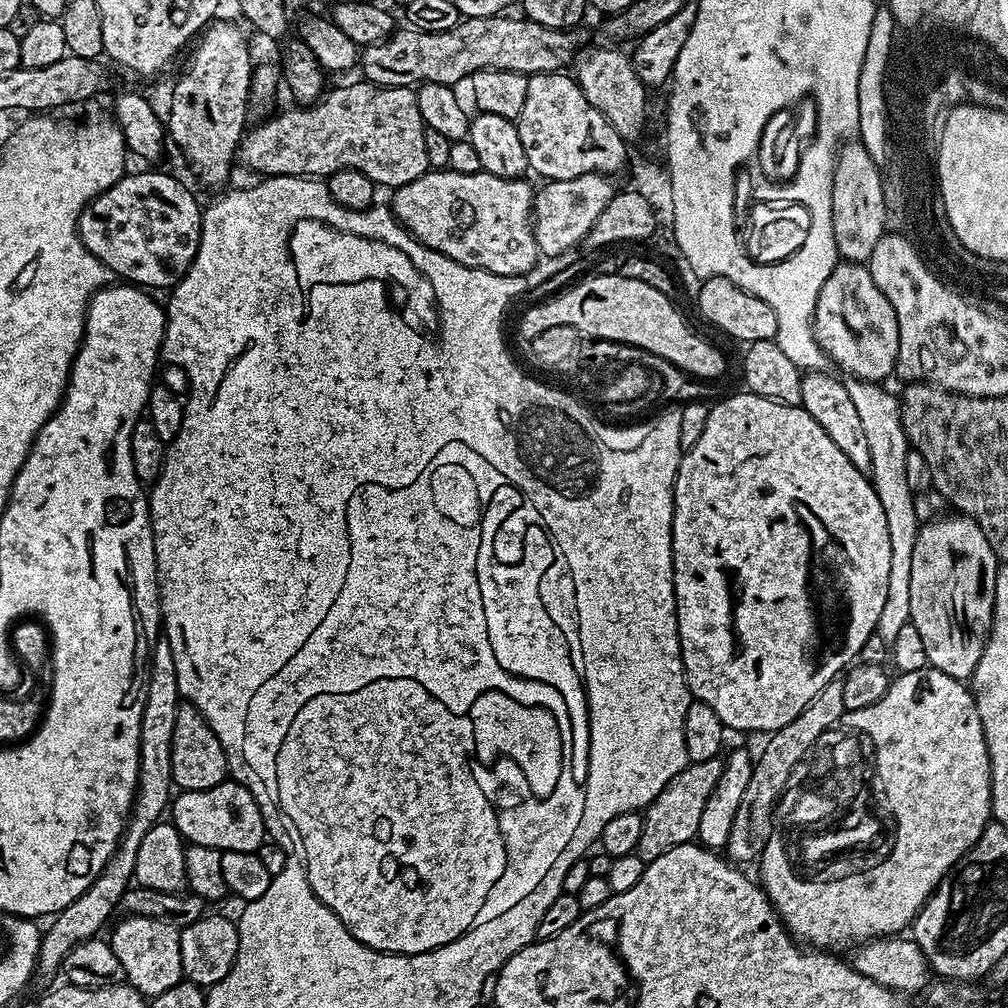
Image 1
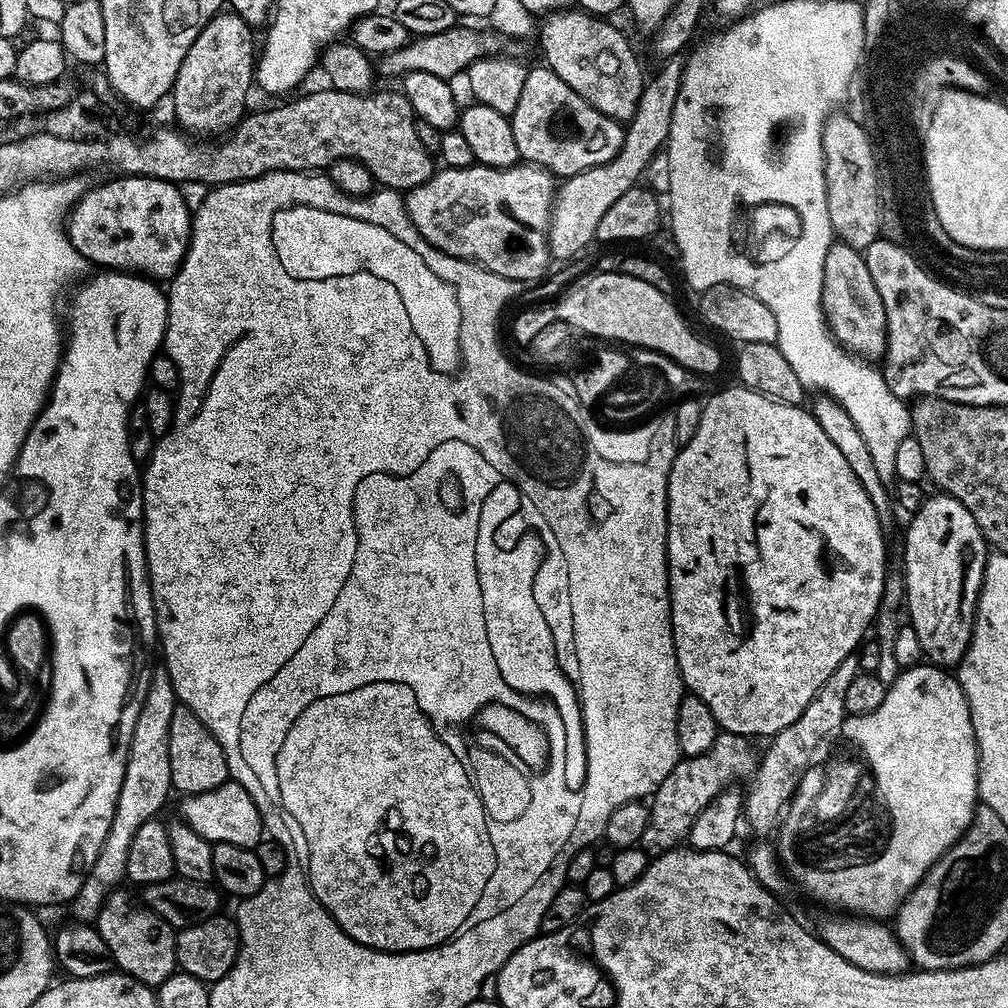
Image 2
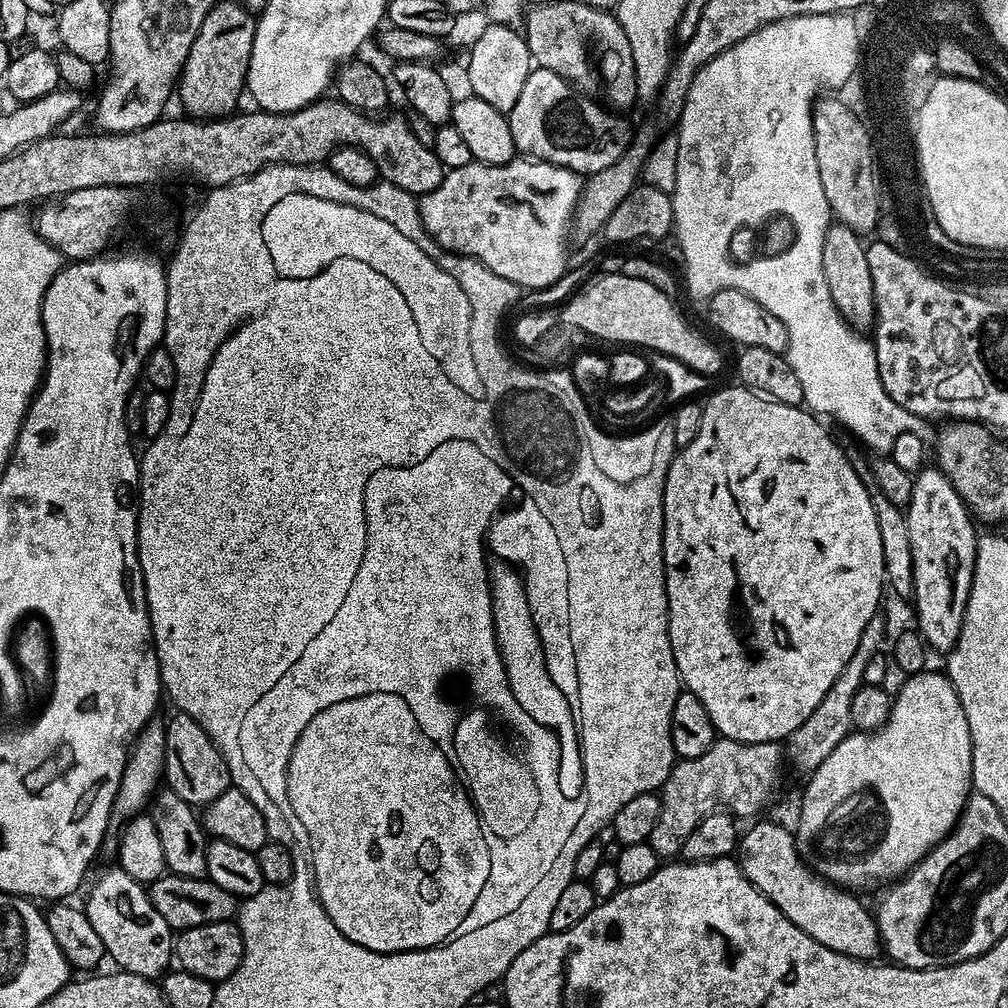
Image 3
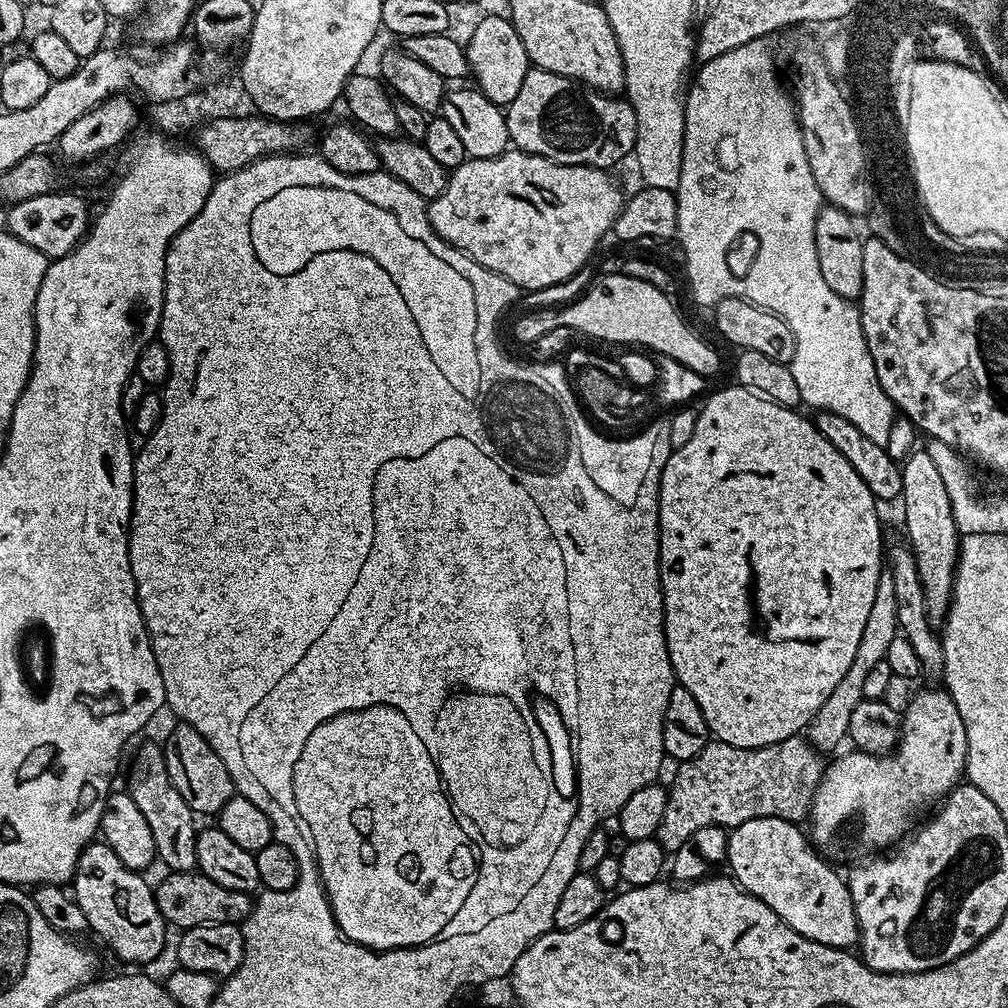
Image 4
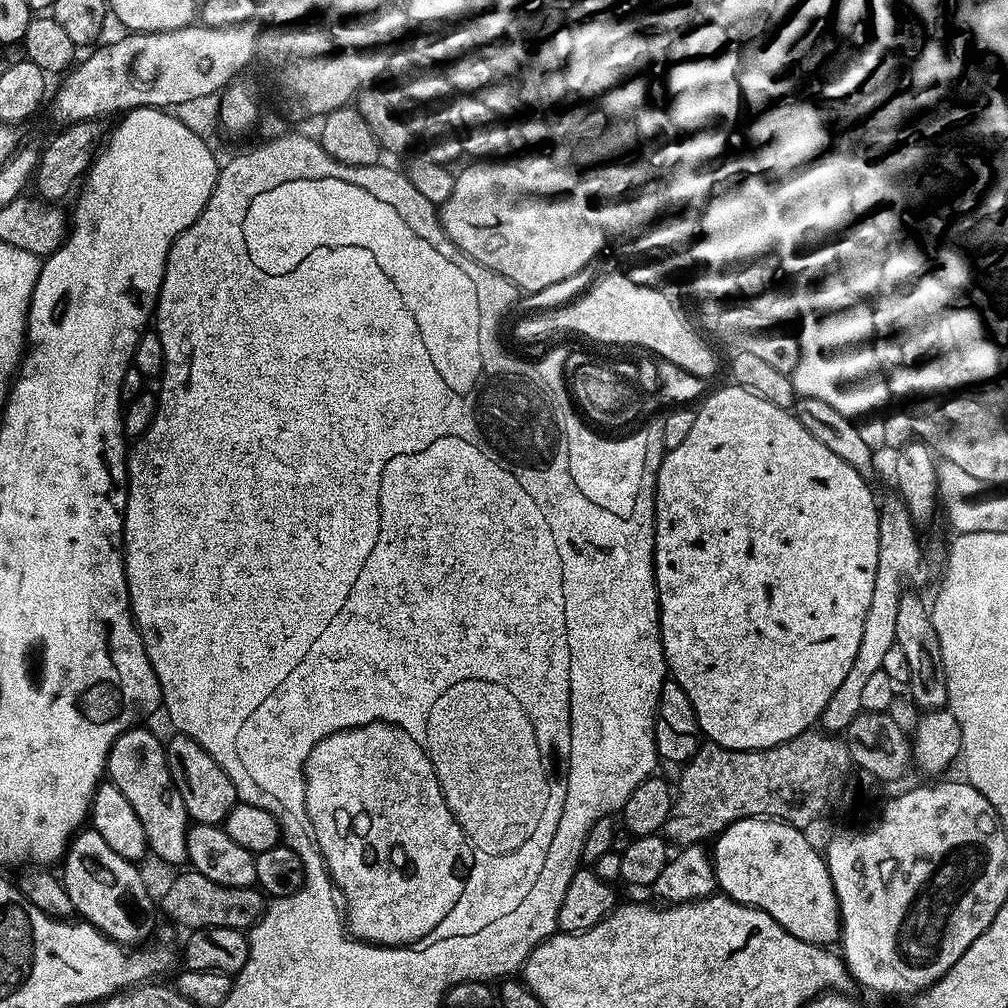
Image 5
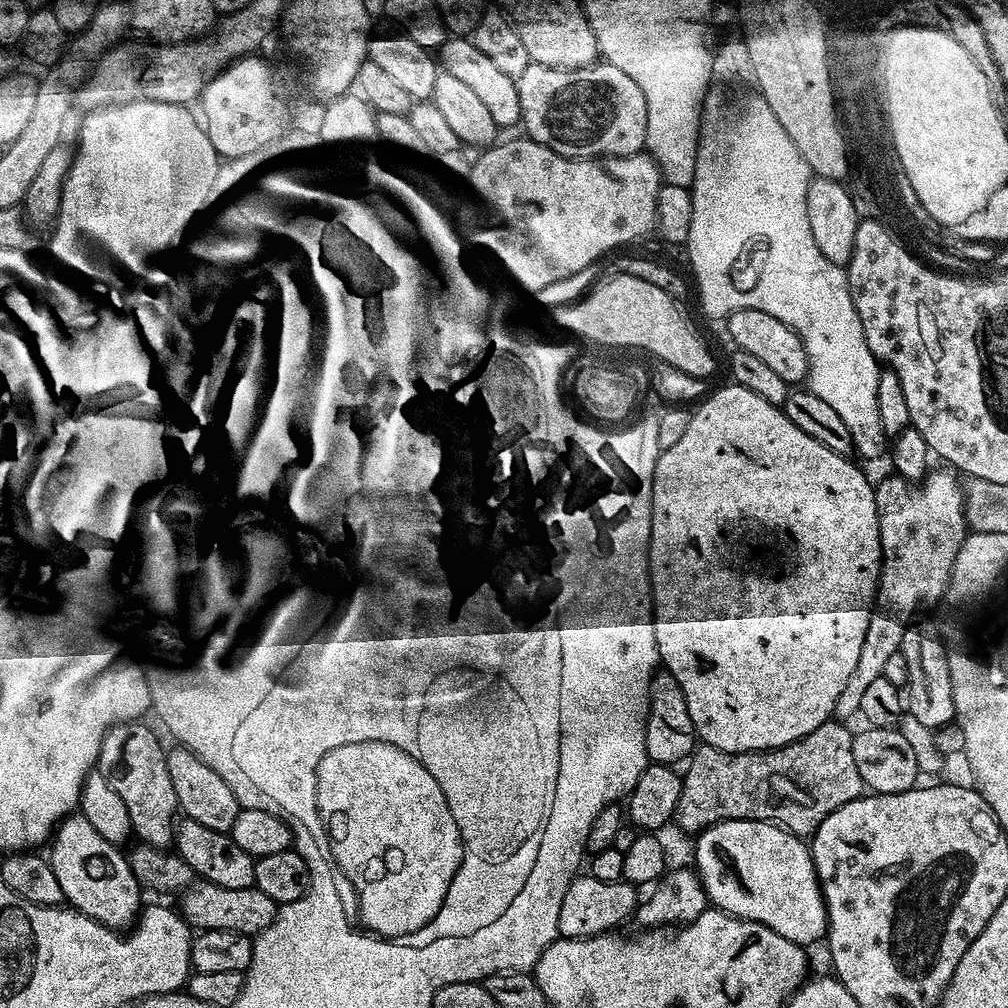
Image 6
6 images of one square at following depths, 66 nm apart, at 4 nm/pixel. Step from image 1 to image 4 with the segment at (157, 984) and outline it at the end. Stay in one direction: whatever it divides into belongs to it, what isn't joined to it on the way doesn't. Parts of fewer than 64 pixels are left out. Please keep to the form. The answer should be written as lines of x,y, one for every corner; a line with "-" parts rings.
103,842
89,844
76,864
74,877
76,904
82,906
82,914
86,914
89,929
93,933
96,931
112,947
113,954
128,964
148,964
151,960
158,959
164,952
166,925
156,905
153,885
151,883
148,885
144,878
141,873
122,866
122,862
118,862
118,854
114,854
114,850
110,850
110,846

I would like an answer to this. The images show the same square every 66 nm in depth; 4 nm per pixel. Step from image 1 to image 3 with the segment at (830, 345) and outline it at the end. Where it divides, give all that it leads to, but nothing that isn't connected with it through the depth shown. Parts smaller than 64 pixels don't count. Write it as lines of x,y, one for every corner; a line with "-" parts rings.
833,222
822,242
822,270
834,298
834,306
844,315
844,321
857,330
868,330
876,323
876,303
873,283
870,282
870,262
866,262
867,247
862,243
861,233
850,230
845,224

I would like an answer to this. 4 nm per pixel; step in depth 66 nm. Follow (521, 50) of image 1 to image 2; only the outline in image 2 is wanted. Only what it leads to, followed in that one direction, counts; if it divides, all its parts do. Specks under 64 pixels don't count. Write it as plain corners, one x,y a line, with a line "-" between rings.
455,26
444,33
430,34
429,36
416,36
409,39
406,46
402,46
393,52
387,52
379,57
378,72
382,77
396,76
402,78
411,72
421,72
422,74
434,74
445,78
453,78
459,74
467,73
468,68
475,60
482,59
483,56
490,56
501,51
501,37
495,31
479,32
476,28
462,28

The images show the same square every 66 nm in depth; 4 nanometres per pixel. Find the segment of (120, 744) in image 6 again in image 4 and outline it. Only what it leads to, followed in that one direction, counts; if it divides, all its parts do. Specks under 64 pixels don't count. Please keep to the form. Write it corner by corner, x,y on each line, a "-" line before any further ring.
159,743
144,744
136,752
132,760
132,781
126,785
128,795
134,798
138,810
142,810
150,830
154,830
154,846
159,863
165,864
165,869
173,872
195,872
198,862
198,846
196,833
198,831
197,813
186,806
186,798
174,790
174,782
170,782
164,750

